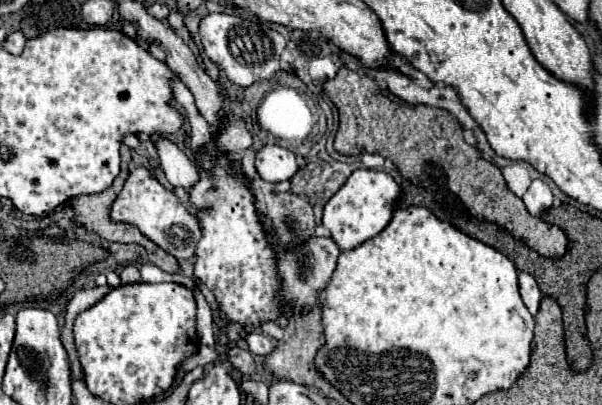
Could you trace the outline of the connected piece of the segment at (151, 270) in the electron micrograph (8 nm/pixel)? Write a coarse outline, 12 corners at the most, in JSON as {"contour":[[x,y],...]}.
{"contour":[[151,263],[141,267],[145,283],[181,283],[193,281],[181,273],[165,273]]}

